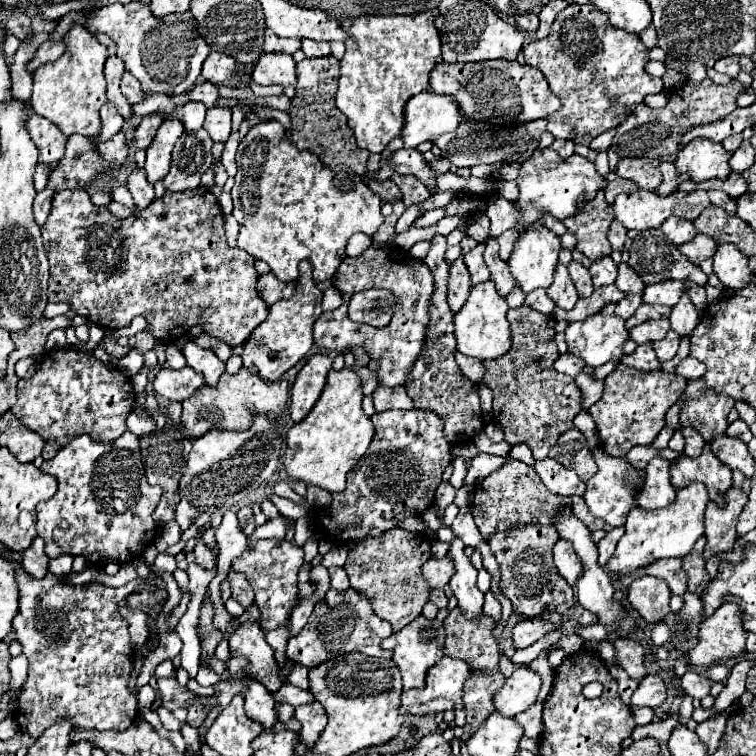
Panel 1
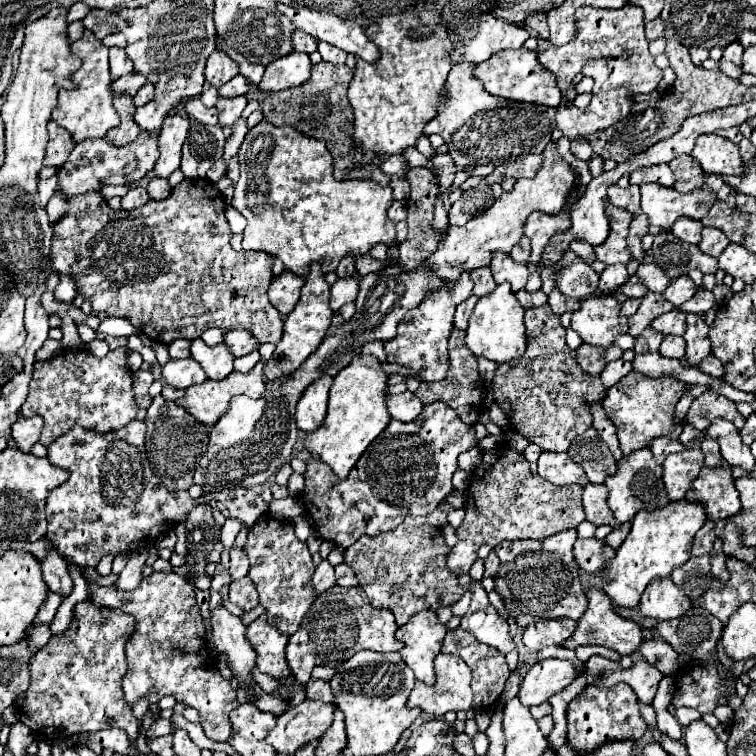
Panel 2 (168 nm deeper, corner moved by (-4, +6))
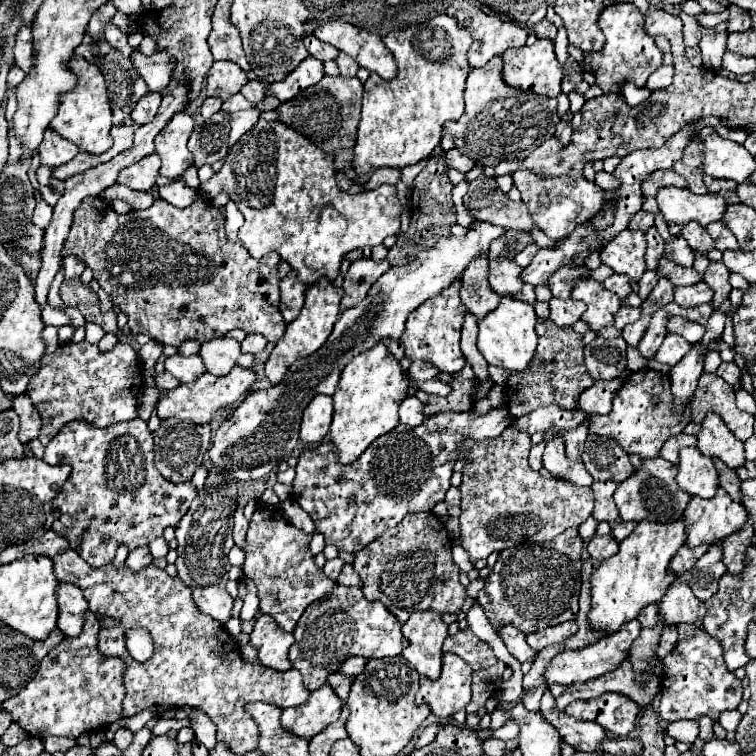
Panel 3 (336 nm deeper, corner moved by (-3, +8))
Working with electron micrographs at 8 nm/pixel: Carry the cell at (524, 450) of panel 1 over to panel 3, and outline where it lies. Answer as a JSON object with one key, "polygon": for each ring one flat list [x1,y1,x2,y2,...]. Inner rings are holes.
{"polygon":[[544,442,542,444,536,444,532,450,530,450,530,466,534,470,540,470,542,468,542,454,544,454]]}

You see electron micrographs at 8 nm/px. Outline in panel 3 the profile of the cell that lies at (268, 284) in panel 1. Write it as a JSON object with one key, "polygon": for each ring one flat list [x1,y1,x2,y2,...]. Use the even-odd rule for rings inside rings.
{"polygon":[[290,270,288,276,282,278,280,282,280,312,286,324,298,318,298,310,304,304,304,292,306,292,306,286,298,280,296,272]]}

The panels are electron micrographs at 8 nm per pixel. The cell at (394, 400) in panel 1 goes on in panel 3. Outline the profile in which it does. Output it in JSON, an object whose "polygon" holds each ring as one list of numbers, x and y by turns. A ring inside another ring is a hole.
{"polygon":[[408,396,400,404,400,422,408,426,420,426,424,422,424,404,416,396]]}

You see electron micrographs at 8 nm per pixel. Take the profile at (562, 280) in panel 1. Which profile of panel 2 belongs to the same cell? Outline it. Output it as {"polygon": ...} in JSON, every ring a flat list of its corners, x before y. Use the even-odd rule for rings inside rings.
{"polygon":[[557,288,549,294,549,306,555,314,563,314,563,312,575,312,581,308,581,300,571,298,571,296,563,296]]}

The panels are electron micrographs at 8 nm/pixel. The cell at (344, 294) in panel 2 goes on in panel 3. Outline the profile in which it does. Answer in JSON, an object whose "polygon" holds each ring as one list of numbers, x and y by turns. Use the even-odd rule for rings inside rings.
{"polygon":[[360,258,360,260,352,262,352,266,350,266,350,270,348,270,346,278,344,278,344,284,342,284,342,286,344,286,344,292,346,292,344,298,342,298,342,302,340,302,342,310,356,306,356,304,360,302,360,298,368,294,370,286,372,286,388,268,390,268,390,264,388,264,386,260,380,262,380,264,376,264,376,262,370,260,370,258]]}

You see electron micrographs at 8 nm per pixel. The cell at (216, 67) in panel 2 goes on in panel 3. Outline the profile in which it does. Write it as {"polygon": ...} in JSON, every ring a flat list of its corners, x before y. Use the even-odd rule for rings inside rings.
{"polygon":[[214,62,206,78,208,96,216,96,222,100,238,94,244,84,248,84,248,74,234,62]]}

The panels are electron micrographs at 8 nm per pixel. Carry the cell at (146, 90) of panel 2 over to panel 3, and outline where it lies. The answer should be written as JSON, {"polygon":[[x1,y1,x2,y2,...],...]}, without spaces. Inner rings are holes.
{"polygon":[[150,92,148,96,144,96,138,104,136,104,136,108,132,110,132,120,136,122,136,124,148,124,154,116,156,116,156,112,158,112,158,106,160,106,160,94,158,92]]}

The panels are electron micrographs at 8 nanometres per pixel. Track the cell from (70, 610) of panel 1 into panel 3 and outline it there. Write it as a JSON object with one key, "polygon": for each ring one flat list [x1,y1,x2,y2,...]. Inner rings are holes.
{"polygon":[[86,612,86,624,80,636,64,638,42,660,36,676,16,696,2,702,2,710,10,712,12,722,22,726,34,738,46,736,72,736,78,738,84,732,106,730,110,724,122,720,124,698,124,664,118,658,102,660,98,652,100,620]]}

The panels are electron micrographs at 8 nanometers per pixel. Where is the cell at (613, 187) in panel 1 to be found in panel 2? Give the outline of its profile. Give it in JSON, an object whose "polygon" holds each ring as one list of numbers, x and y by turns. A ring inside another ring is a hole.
{"polygon":[[613,184,607,192,609,196,609,202,619,206,619,208,625,208,633,214,639,214,639,186,635,184,629,184,627,188,621,188,619,184]]}

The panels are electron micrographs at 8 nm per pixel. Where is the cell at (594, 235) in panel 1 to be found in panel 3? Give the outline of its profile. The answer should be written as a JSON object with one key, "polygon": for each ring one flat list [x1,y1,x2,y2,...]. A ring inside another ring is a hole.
{"polygon":[[624,230,600,250,602,264,610,266,618,274,626,274,632,282,640,282,642,274,646,272,644,254,646,238,640,230]]}

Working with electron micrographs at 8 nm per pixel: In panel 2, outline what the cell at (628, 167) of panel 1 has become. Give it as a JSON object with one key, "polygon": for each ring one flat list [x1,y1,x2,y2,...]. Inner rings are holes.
{"polygon":[[653,164,647,168,637,168,631,172,631,182,633,184,645,184,645,182,657,182,661,186,673,186,675,176,667,164]]}

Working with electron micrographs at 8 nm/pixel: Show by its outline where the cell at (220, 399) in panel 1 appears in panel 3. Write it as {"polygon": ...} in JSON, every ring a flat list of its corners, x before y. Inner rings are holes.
{"polygon":[[234,366,230,370,230,374,226,374,222,378,216,378,208,372,204,372,196,382,180,384,174,390,168,390,164,396,160,396,158,406,156,406,158,418,160,420,164,420,164,418,186,418,194,424,208,424,222,408,234,408,236,402,242,400,250,392,250,386,254,384,254,380,256,380,256,374,252,370,240,368,240,366]]}

